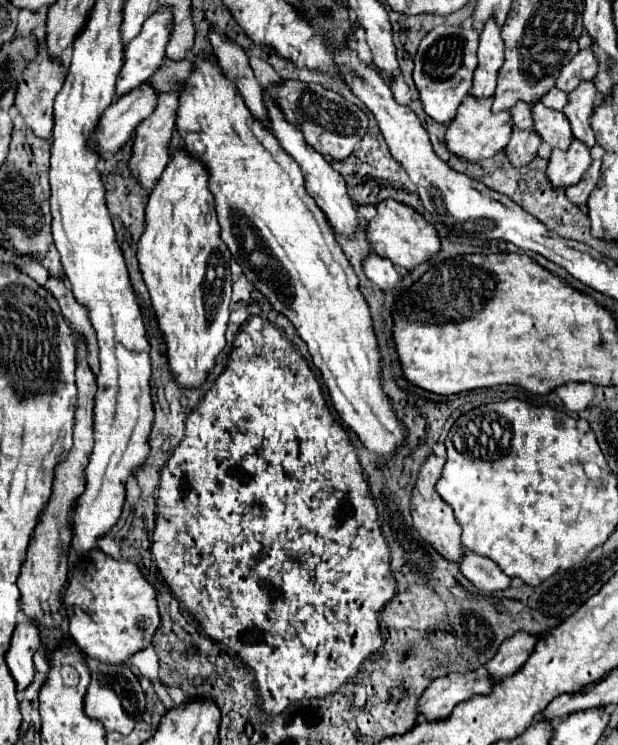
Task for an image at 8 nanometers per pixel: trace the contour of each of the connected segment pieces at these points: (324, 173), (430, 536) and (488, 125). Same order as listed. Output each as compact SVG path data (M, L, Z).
M264 93L264 101L266 101L266 109L268 109L268 129L272 131L272 135L278 139L280 147L300 165L302 169L302 175L304 175L304 181L306 181L306 191L308 195L312 195L312 199L316 201L316 205L324 211L328 223L332 225L334 231L342 233L342 235L352 235L356 231L356 207L354 203L348 199L348 189L344 185L344 179L340 177L340 173L336 173L332 169L332 165L320 155L316 153L316 149L312 149L306 141L304 141L304 135L302 135L302 129L298 125L292 125L286 121L284 113L280 107L276 107L276 101Z
M428 455L426 461L422 463L420 471L418 471L418 479L416 485L412 489L412 519L414 519L414 527L420 533L422 539L426 539L444 559L458 563L460 561L460 553L462 553L462 545L460 545L460 525L454 519L452 507L446 505L446 501L442 501L436 493L436 481L442 473L444 467L444 457L436 457L436 455Z
M470 95L464 97L464 101L458 109L458 115L452 123L448 123L446 137L444 137L446 149L452 155L476 163L476 161L494 157L498 151L504 149L504 145L508 145L508 137L510 137L510 131L512 131L512 115L510 115L510 111L492 113L490 105L492 105L492 97L488 97L484 101L474 99Z

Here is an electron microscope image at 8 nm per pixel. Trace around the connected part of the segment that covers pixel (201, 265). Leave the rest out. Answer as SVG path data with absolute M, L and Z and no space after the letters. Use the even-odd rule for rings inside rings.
M176 151L170 157L160 181L150 193L146 205L146 227L138 241L138 265L146 289L150 293L152 309L156 311L158 329L166 343L166 357L172 381L180 389L200 389L212 371L218 353L224 349L224 333L228 323L228 305L232 293L230 281L230 253L224 241L220 241L220 227L216 221L212 193L208 189L208 171L194 157L184 151Z

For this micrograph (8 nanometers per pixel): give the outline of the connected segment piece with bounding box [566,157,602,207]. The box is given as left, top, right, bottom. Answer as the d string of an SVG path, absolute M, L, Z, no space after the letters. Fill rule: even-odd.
M594 157L594 161L590 163L590 167L588 167L588 171L582 175L582 179L580 179L576 185L572 185L572 187L566 189L568 201L574 203L576 207L584 205L584 203L588 201L588 193L596 187L596 181L600 179L600 163L602 163L602 161L600 161L598 157Z

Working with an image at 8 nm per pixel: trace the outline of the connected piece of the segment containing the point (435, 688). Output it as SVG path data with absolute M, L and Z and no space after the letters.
M484 667L434 679L418 699L418 715L426 721L448 719L452 709L474 695L488 695L492 681Z

